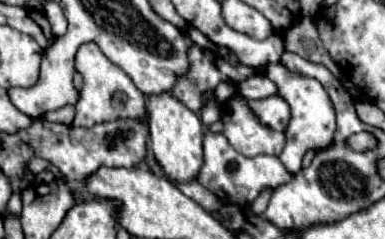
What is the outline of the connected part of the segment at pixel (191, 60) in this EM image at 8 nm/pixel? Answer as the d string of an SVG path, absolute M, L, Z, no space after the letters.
M190 46L190 50L188 50L188 66L190 66L188 72L184 76L178 76L178 80L176 80L174 88L172 88L172 94L182 104L186 104L192 112L200 112L208 104L208 100L212 98L212 94L214 94L214 90L216 90L216 86L220 82L238 84L238 82L246 80L248 76L254 76L256 72L260 72L256 68L246 68L242 64L240 66L232 66L222 56L218 56L218 54L214 54L214 52L206 50L206 48L200 48L200 46Z

